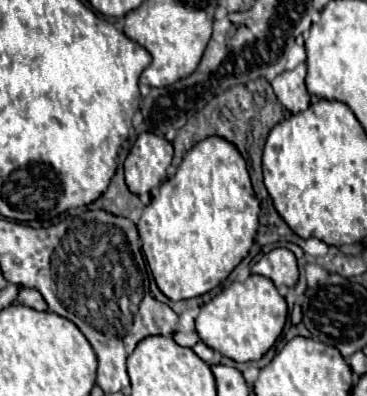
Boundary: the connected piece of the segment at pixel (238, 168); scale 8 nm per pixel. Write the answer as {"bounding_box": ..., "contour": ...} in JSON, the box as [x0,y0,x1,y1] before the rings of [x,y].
{"bounding_box":[137,136,259,300],"contour":[[[209,136],[185,152],[173,178],[167,178],[159,194],[145,206],[137,230],[143,240],[143,254],[153,272],[159,290],[169,300],[185,300],[201,296],[217,288],[233,268],[249,254],[259,226],[259,200],[255,198],[247,164],[237,148],[221,136]]]}

